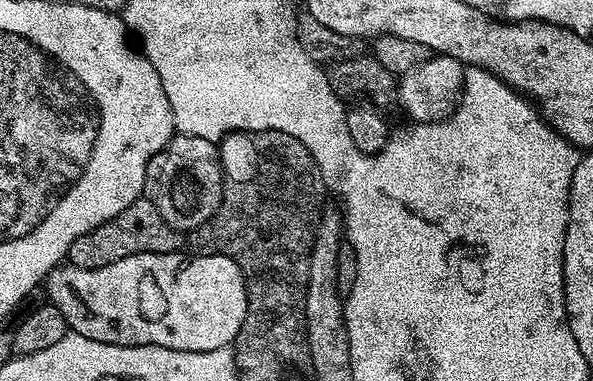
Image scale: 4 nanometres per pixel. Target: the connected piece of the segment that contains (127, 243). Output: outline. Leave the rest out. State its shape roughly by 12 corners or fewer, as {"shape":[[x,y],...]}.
{"shape":[[151,198],[81,234],[66,263],[97,270],[185,244]]}

